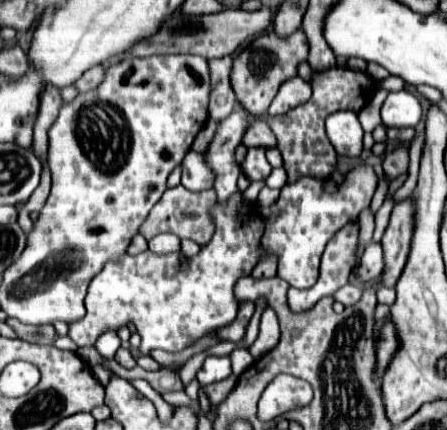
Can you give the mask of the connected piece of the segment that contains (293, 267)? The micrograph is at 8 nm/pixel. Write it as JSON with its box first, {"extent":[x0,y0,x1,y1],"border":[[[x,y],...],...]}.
{"extent":[70,166,378,354],"border":[[[356,166],[352,172],[346,174],[344,182],[338,184],[334,192],[326,192],[324,188],[326,178],[312,178],[312,176],[300,176],[296,182],[286,184],[281,189],[280,197],[265,216],[256,205],[242,196],[242,192],[230,196],[226,202],[216,202],[210,210],[210,218],[214,222],[214,236],[212,240],[200,248],[200,252],[192,258],[184,256],[180,250],[172,254],[154,254],[150,250],[138,254],[138,256],[124,256],[122,262],[108,262],[102,272],[90,282],[88,296],[86,296],[86,316],[74,324],[70,324],[70,338],[78,346],[94,346],[100,334],[114,330],[118,332],[122,326],[134,324],[142,338],[142,354],[148,354],[152,348],[160,348],[166,352],[180,352],[190,342],[200,340],[202,336],[216,332],[218,328],[230,324],[236,318],[238,312],[238,300],[234,296],[234,286],[238,278],[248,276],[254,266],[266,258],[276,256],[278,258],[278,276],[286,280],[292,288],[310,288],[318,280],[318,266],[320,256],[328,244],[328,240],[344,226],[350,218],[358,218],[358,214],[364,210],[364,206],[370,206],[370,200],[374,196],[378,178],[372,166]]]}

